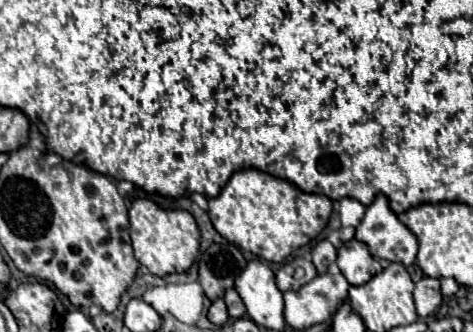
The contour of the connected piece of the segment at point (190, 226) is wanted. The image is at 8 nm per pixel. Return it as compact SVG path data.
M133 197L129 203L129 235L135 249L135 259L155 275L187 271L199 249L199 229L189 211L161 209L147 197Z

